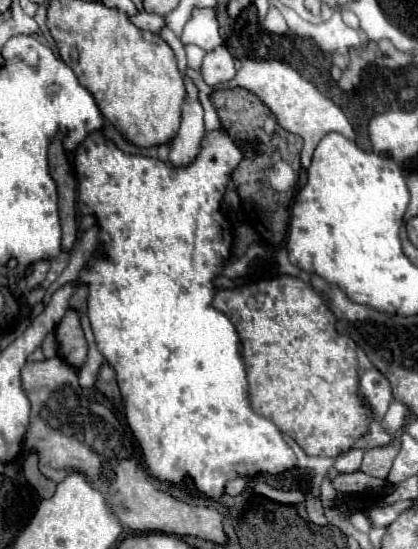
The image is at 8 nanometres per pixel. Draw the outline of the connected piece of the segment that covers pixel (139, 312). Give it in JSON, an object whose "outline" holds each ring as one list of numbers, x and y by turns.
{"outline":[[224,130,208,132,202,138,198,156,188,166,174,166,174,164,162,162,158,158,126,154,112,140,108,140,102,132,92,132,74,152,74,168,76,168,76,178,78,178,78,214,94,216,96,224,100,228,100,232,98,232,100,244,78,274,78,286,88,286,88,298,86,298,88,318,90,318,90,326,92,326,92,332,96,338,96,346,98,346,100,354,108,360,108,364,116,370,116,382,118,382,118,388,124,398,128,426,134,432,134,436,138,438,142,452,144,452,144,460,146,460,148,468,152,470,152,474,162,482,176,482,176,484,180,484,184,480,184,476,190,476,194,480,194,484,198,486,198,490,210,498,222,496,226,482,234,480,238,476,254,476,258,472,280,474,284,470,294,468,294,464,296,464,296,456,290,450,290,446,284,442,282,432,270,420,266,420,264,416,260,416,252,410,250,396,248,396,246,368,244,368,244,360,240,354,238,332,236,332,234,324,222,312,218,312,210,306,218,292,214,286,214,278,222,274,224,264,232,256,232,242,234,242,230,220,228,220,226,212,222,210,222,200,226,194,226,186,230,182,230,176,242,160,244,160,244,152,236,146,236,142]]}

